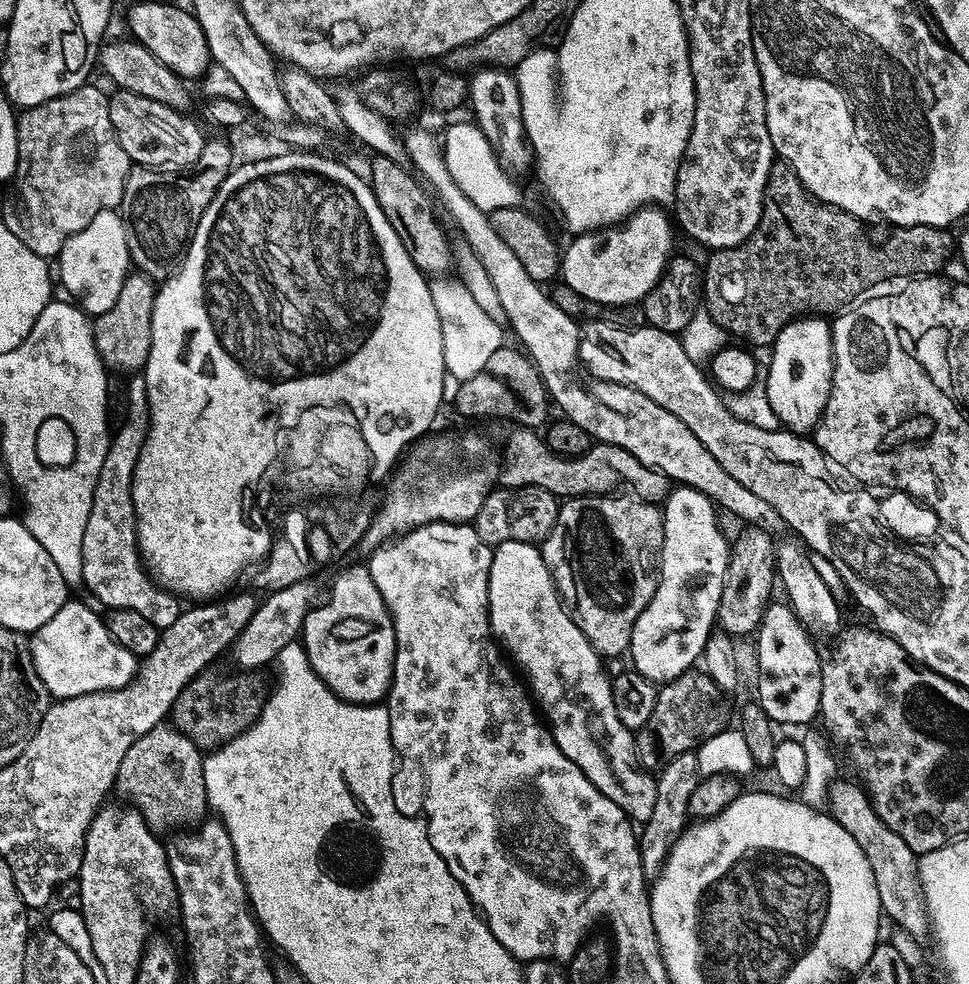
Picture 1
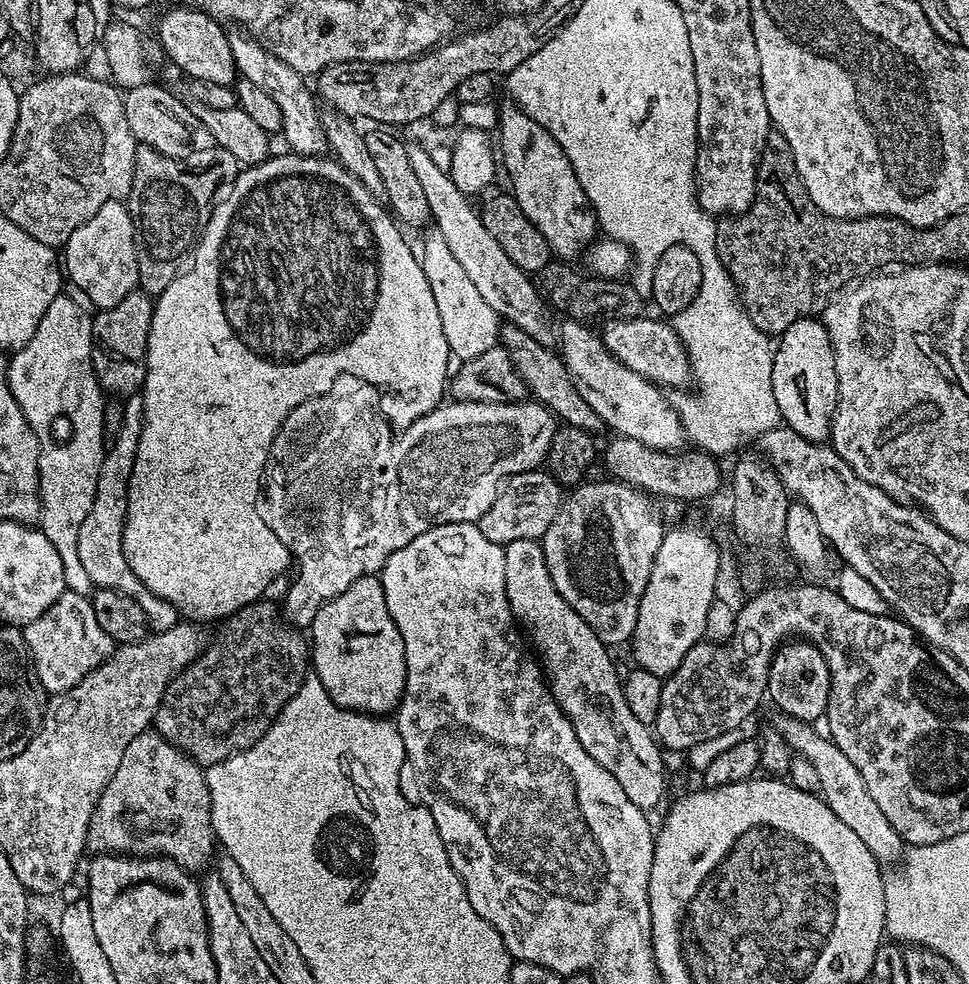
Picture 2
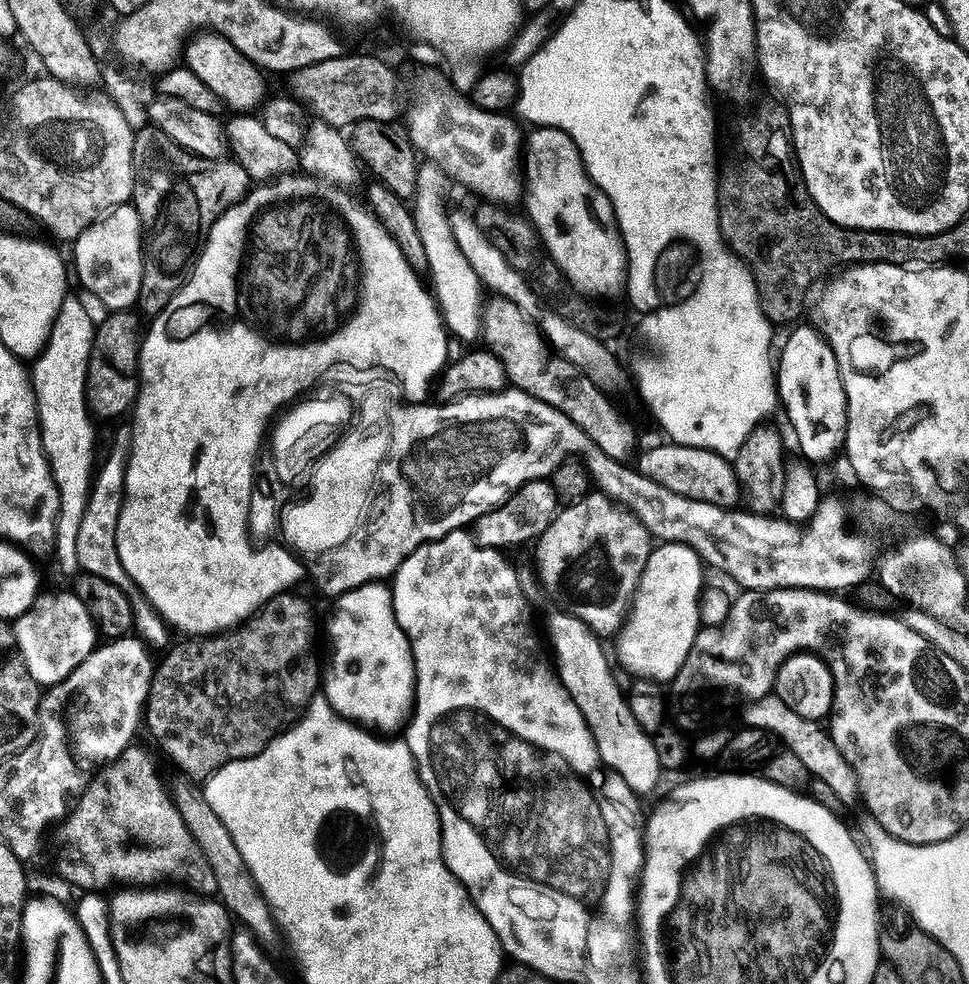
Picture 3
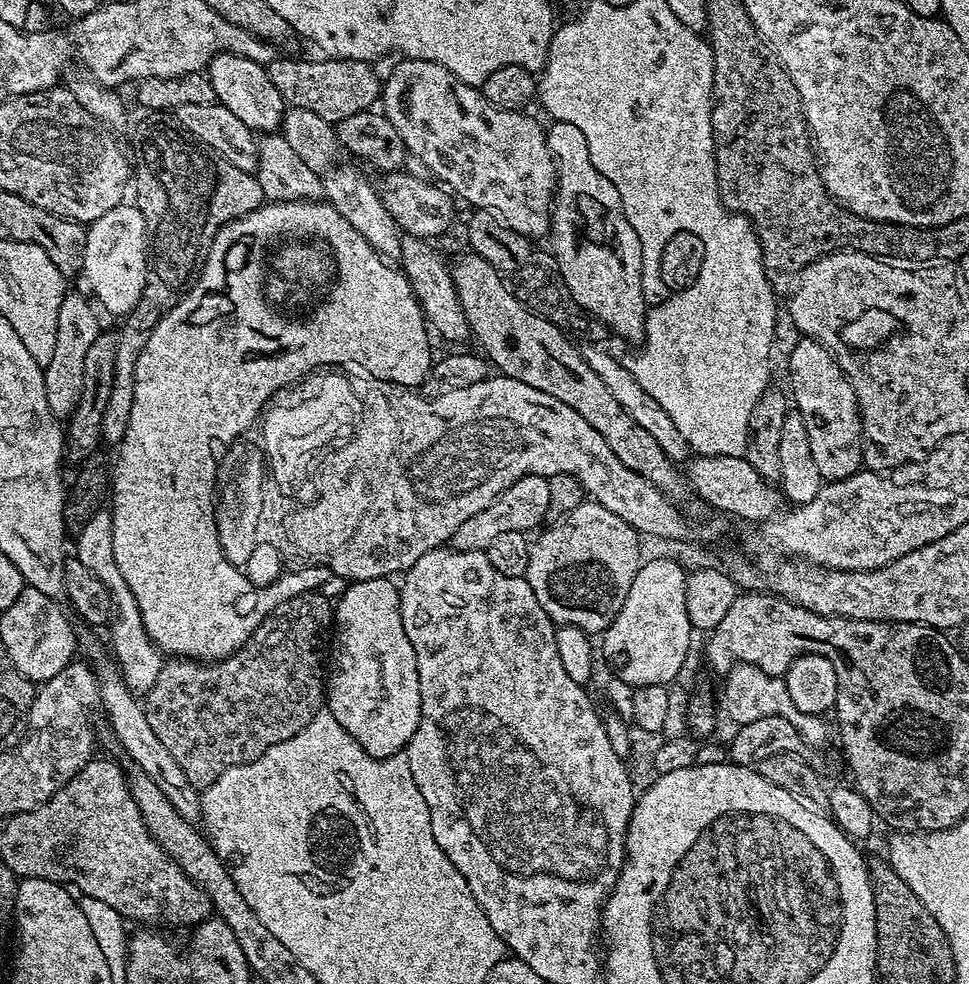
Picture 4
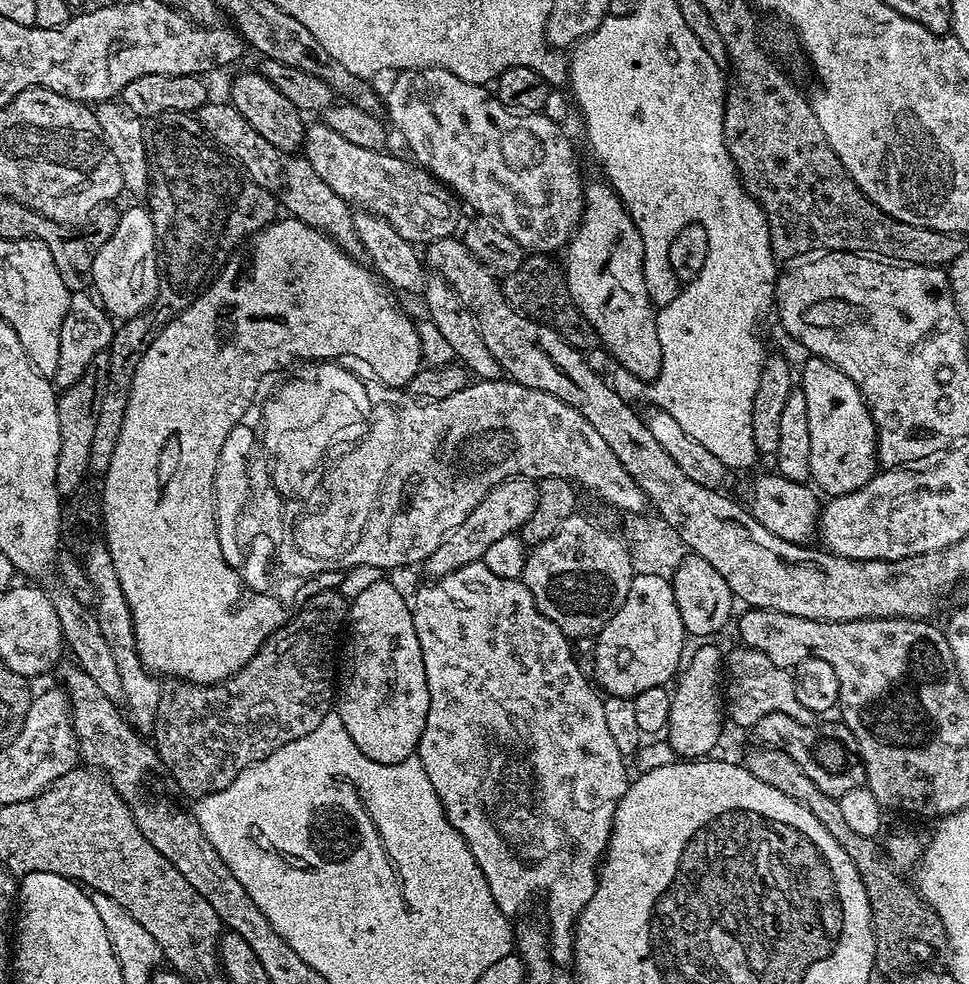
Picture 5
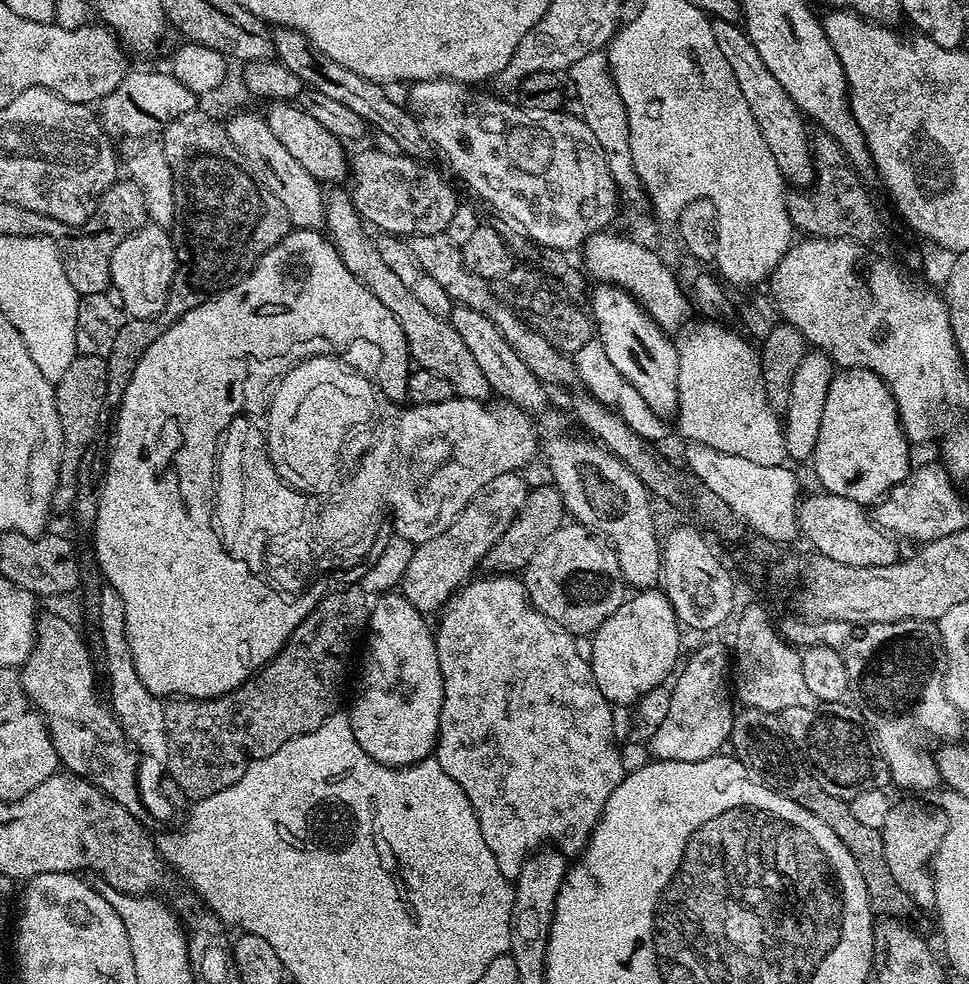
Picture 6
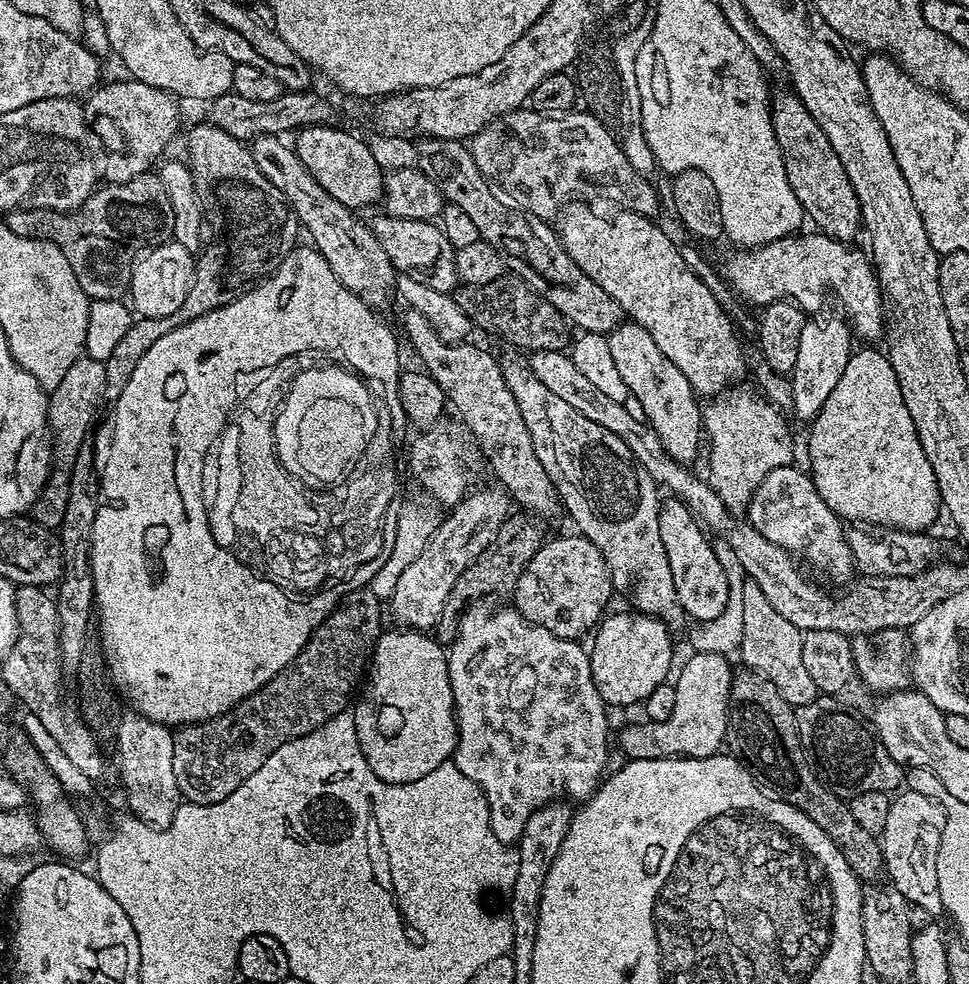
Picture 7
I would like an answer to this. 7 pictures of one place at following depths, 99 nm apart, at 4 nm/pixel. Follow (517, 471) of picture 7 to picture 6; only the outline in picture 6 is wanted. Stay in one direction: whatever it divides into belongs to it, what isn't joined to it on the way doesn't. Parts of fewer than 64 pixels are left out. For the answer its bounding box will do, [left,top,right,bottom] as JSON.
[326,199,490,401]

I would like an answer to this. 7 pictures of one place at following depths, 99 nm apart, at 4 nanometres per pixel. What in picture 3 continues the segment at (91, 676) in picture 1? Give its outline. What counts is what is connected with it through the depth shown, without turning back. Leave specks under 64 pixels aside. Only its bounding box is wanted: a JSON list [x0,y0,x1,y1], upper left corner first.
[11,590,98,686]

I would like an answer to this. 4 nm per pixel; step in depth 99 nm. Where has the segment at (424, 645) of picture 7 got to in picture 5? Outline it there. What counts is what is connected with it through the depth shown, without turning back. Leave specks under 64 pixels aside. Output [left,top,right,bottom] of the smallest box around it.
[338,578,430,764]

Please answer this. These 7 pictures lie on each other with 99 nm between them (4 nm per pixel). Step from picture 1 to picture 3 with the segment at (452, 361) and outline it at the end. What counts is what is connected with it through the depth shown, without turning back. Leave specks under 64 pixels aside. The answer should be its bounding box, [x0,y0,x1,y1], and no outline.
[412,160,481,340]

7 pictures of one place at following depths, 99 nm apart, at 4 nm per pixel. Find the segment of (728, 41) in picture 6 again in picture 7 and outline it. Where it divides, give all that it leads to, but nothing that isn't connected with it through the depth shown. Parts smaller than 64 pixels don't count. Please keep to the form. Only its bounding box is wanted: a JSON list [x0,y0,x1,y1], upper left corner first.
[770,86,862,242]

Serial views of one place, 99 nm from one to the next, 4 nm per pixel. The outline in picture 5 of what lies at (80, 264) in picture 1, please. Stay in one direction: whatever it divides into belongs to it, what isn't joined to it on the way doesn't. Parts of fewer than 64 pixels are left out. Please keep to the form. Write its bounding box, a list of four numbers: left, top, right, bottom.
[91,207,162,322]

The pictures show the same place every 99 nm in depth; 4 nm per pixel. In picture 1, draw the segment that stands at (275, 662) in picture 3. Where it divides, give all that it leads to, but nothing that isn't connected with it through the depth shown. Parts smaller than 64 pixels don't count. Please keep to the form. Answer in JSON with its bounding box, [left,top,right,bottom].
[170,670,266,750]

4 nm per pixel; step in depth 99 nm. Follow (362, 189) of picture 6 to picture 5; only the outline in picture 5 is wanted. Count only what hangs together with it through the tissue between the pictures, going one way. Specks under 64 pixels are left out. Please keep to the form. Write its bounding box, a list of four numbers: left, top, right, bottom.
[302,120,460,246]

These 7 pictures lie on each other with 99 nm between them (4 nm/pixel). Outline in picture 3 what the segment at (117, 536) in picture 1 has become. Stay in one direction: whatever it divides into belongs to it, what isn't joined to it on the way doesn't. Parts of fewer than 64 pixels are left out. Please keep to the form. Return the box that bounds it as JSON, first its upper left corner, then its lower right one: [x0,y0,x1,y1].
[76,444,166,646]

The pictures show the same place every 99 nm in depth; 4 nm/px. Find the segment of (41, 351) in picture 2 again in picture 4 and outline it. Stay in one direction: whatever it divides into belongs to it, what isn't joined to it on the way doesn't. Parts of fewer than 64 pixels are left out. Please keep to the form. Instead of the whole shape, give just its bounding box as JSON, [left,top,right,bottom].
[43,291,102,418]

